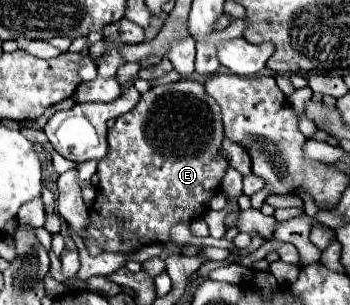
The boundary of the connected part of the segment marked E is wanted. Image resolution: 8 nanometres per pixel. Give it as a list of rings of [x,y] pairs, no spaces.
[[[180,79],[176,83],[158,85],[140,95],[138,105],[116,117],[114,127],[108,131],[108,153],[98,163],[98,189],[94,205],[90,207],[92,225],[88,237],[100,241],[100,249],[118,253],[136,253],[144,245],[170,241],[170,229],[176,223],[192,223],[202,217],[210,199],[218,193],[228,163],[222,159],[224,129],[220,107],[208,97],[202,83],[194,79]]]

